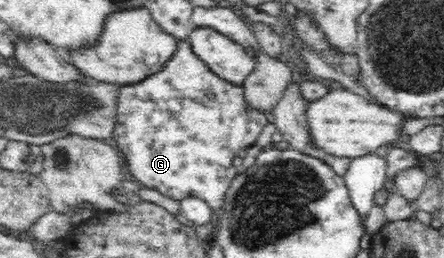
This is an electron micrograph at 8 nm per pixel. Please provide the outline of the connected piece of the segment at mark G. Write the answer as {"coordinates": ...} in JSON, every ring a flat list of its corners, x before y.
{"coordinates":[[187,38,177,39,175,43,174,54,160,72,137,83,122,84,118,124,111,142,123,152,130,174,137,179,137,183,175,201,200,198,208,202,213,211,220,213,226,192,239,173,236,153,241,148,254,145,268,119,266,112,246,101,244,84,232,84,212,72,194,52]]}

